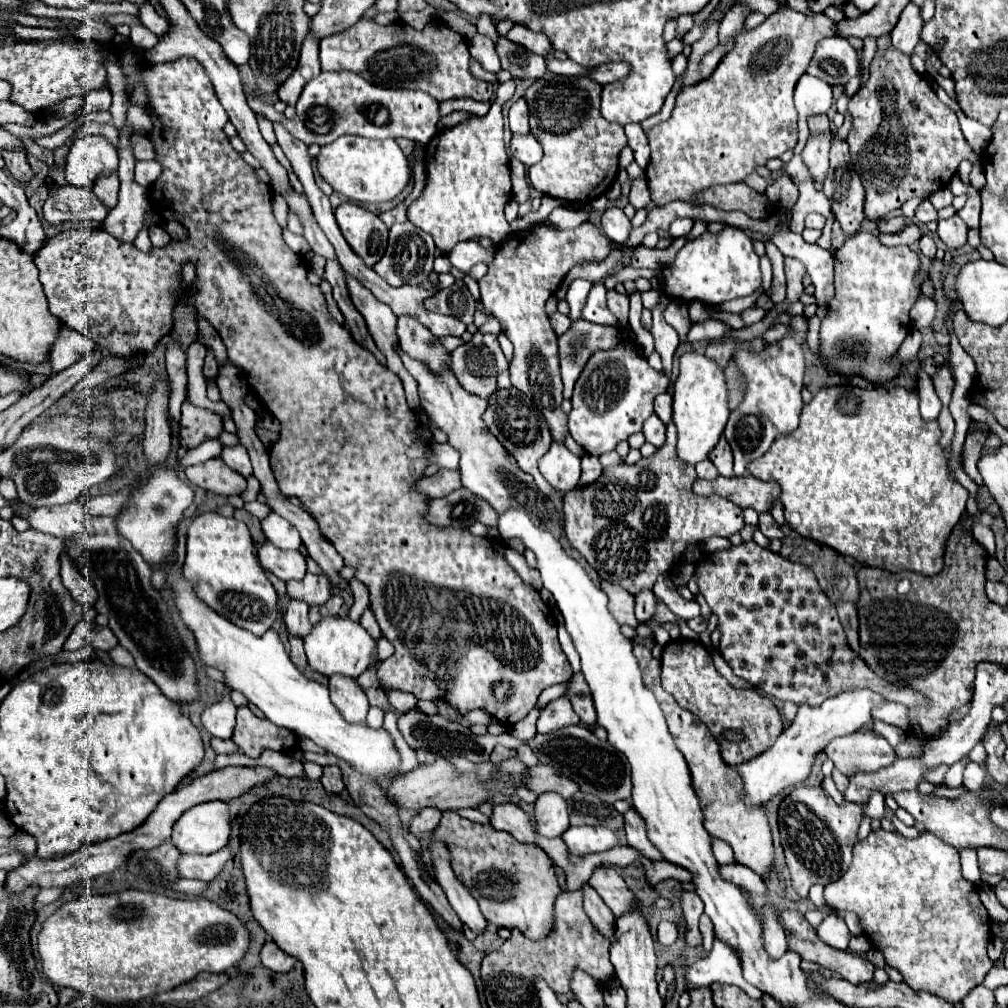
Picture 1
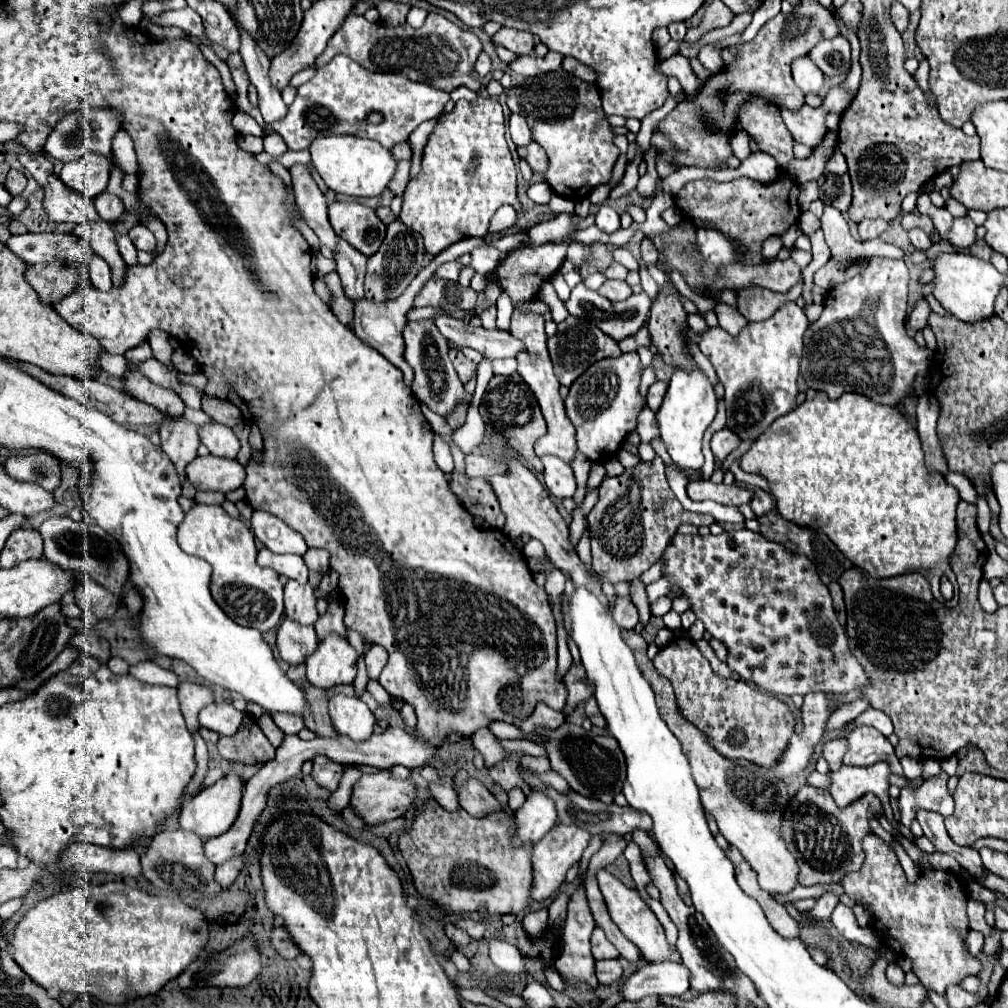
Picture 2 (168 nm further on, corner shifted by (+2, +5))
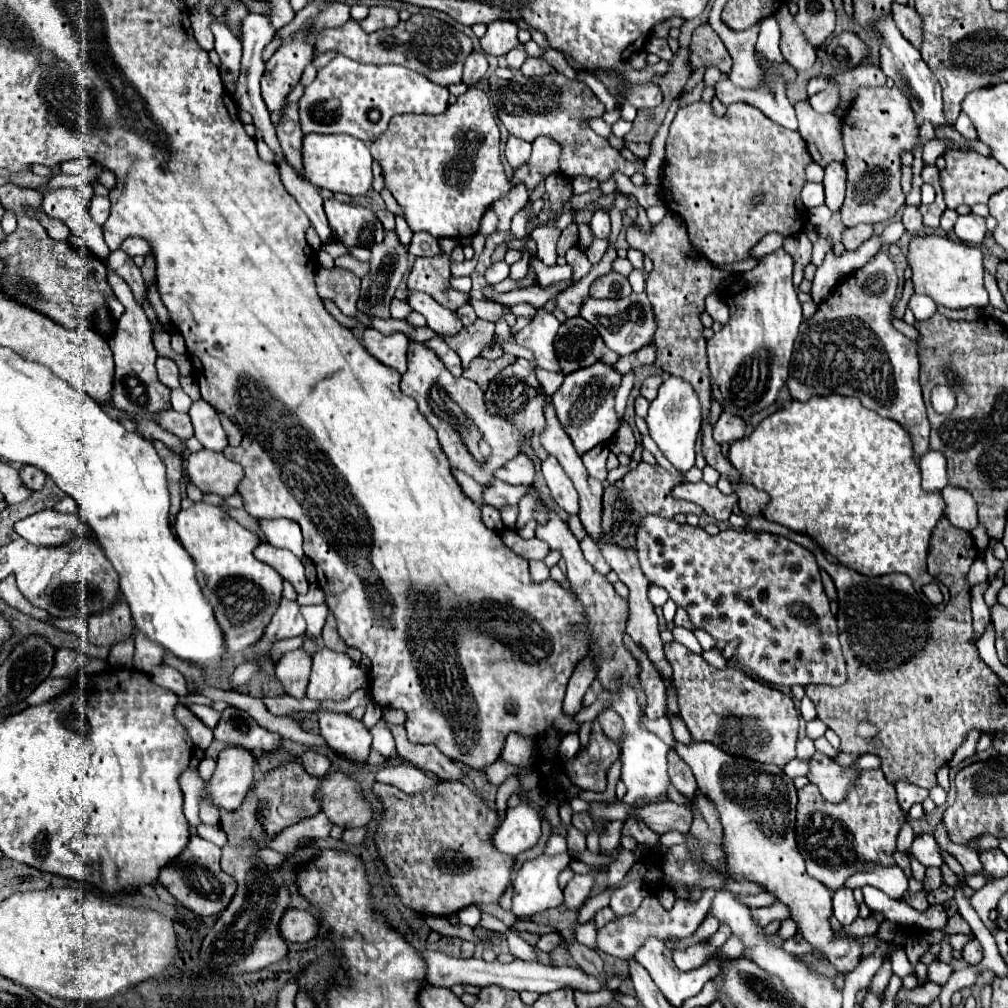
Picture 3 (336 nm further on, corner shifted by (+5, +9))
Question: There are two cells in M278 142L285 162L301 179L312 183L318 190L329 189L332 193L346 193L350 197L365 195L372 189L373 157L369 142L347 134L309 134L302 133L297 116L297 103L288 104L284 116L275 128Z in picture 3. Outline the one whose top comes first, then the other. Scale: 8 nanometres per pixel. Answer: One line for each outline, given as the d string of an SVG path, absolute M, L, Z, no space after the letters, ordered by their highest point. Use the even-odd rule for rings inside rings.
M297 103L288 104L284 116L282 116L278 127L275 128L275 133L285 162L293 167L301 179L305 179L301 152L305 135L300 128Z
M309 134L305 135L302 146L302 162L305 180L318 190L329 189L332 193L346 193L350 197L365 195L372 189L373 157L369 142L347 134Z

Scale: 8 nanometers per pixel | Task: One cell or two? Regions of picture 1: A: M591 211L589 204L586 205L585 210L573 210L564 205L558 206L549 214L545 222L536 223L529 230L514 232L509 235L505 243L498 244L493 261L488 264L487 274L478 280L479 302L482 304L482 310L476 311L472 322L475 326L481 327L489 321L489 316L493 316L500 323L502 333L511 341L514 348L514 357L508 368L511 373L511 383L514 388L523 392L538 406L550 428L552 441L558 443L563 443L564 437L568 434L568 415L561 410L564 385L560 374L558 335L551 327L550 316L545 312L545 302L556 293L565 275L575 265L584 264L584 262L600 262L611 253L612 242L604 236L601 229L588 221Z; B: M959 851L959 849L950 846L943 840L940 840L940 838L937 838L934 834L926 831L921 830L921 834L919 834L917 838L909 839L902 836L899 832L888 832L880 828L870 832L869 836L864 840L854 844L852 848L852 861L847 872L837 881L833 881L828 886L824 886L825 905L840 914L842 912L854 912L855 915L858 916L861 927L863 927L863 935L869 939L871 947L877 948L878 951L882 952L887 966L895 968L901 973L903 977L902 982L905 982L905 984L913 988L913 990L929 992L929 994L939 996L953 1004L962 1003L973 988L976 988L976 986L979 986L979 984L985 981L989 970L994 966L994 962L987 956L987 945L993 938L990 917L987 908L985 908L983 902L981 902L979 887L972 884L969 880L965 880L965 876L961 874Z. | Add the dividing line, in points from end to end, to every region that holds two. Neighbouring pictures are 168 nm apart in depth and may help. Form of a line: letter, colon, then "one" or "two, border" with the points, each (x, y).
A: two, border (546, 220), (560, 229), (575, 227), (579, 223), (587, 221)
B: one

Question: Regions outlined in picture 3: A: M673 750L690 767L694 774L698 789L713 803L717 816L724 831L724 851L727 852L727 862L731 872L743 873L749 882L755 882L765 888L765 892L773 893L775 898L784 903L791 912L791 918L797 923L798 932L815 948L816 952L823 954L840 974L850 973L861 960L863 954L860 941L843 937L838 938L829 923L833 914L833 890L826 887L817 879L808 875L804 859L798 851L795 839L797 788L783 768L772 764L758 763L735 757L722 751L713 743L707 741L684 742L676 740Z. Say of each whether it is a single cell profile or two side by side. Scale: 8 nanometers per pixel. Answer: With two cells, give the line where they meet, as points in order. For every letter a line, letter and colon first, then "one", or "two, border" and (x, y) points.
A: one

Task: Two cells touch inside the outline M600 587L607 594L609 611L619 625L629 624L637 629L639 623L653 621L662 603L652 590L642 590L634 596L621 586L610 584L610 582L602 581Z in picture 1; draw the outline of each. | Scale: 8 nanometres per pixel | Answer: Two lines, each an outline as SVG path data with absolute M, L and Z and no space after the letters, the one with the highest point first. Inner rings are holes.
M602 581L600 585L601 589L605 591L609 598L609 611L617 620L619 625L629 624L629 626L636 628L639 626L639 621L635 616L635 597L629 594L627 590L616 586L616 584L610 584L610 582Z
M642 590L635 597L635 616L640 623L654 620L662 601L652 590Z

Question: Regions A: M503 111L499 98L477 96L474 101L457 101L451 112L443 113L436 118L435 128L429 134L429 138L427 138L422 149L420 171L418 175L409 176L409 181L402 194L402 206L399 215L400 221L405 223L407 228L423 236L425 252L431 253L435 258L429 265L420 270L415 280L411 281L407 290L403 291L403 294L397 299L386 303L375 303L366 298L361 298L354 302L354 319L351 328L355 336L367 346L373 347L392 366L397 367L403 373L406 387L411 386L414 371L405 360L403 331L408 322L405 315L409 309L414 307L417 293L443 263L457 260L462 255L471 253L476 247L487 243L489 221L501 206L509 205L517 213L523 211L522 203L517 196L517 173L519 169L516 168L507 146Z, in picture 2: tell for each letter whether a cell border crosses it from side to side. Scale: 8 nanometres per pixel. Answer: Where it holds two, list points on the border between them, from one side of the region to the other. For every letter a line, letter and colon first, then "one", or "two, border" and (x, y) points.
A: two, border (486, 238), (463, 238), (453, 242), (435, 256)

